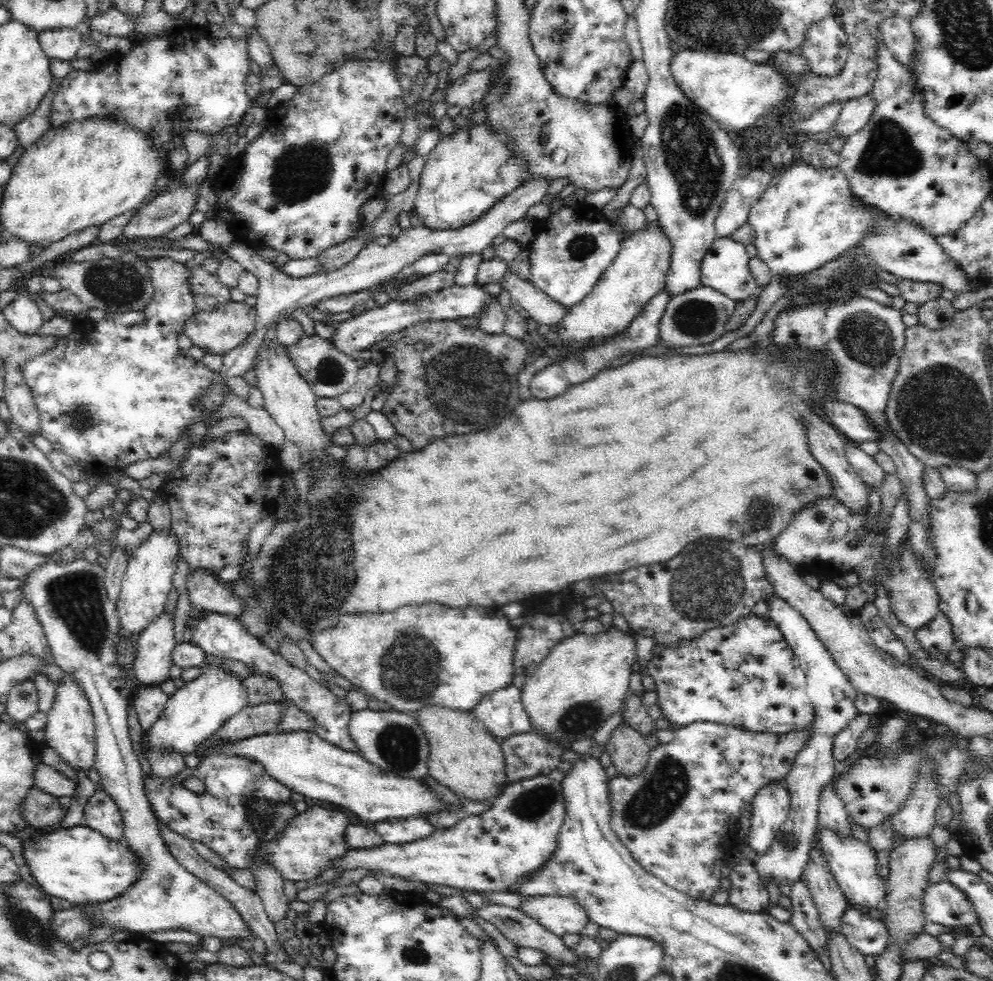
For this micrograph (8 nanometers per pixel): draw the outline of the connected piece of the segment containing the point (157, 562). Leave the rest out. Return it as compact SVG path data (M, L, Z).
M155 532L146 539L142 545L134 549L128 561L121 586L116 598L115 611L120 630L124 629L126 635L139 635L165 608L168 592L172 588L172 574L176 572L176 560L180 546L177 536Z

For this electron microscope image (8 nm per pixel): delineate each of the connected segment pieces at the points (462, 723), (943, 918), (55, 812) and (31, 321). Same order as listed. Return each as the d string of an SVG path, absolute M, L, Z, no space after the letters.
M425 706L414 715L429 741L429 775L455 794L490 806L508 784L500 741L489 733L472 711Z
M938 882L923 895L923 915L926 920L946 927L970 927L976 923L975 911L966 895L951 883Z
M34 788L24 799L21 815L28 827L44 828L59 823L68 809L68 806L60 804L57 797Z
M23 285L19 286L22 293L10 304L2 308L6 321L16 331L25 335L36 335L38 329L45 323L38 305L32 301Z

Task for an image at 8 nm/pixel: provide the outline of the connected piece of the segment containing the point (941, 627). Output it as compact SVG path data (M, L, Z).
M939 611L921 629L915 631L922 648L932 656L945 654L954 648L954 633L947 616Z

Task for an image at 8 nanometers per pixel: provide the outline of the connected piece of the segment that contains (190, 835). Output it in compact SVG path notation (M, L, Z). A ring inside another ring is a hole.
M210 755L200 758L194 770L185 768L172 781L154 775L145 776L143 787L158 824L164 823L170 831L191 841L204 843L236 869L249 868L253 849L259 842L249 822L248 808L252 802L270 801L277 805L291 800L290 787L270 777L261 764L242 755ZM191 776L204 782L204 793L196 794L184 786L185 780ZM171 798L175 800L174 809L170 807Z

